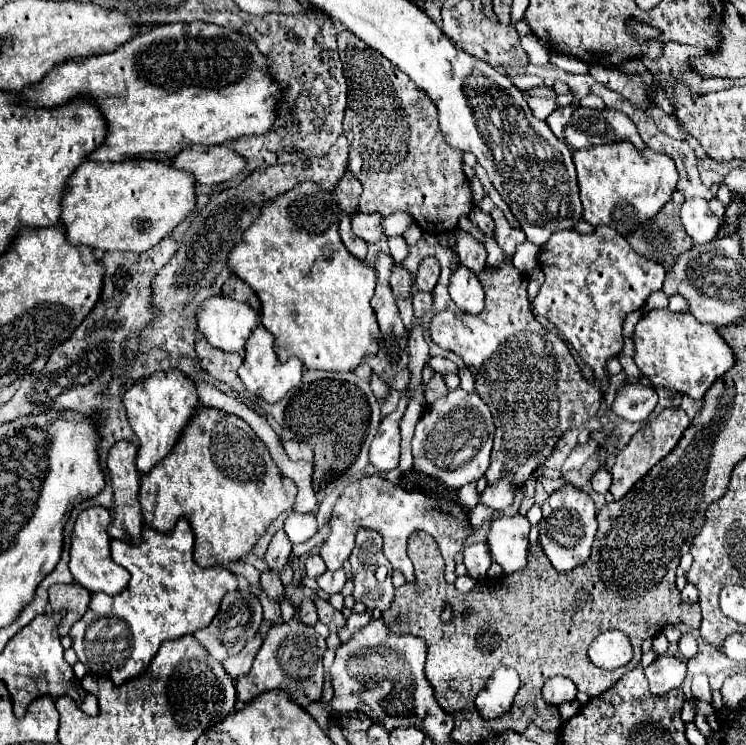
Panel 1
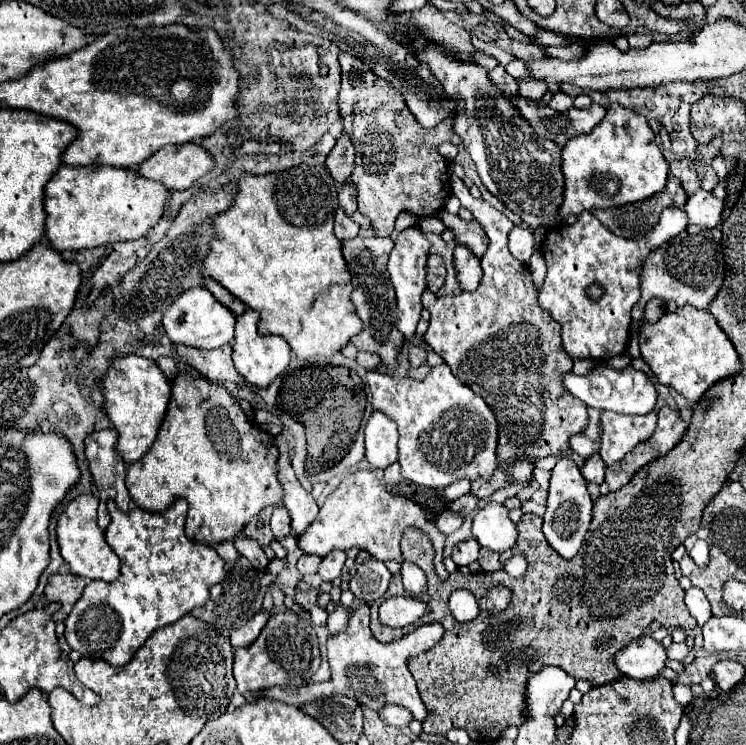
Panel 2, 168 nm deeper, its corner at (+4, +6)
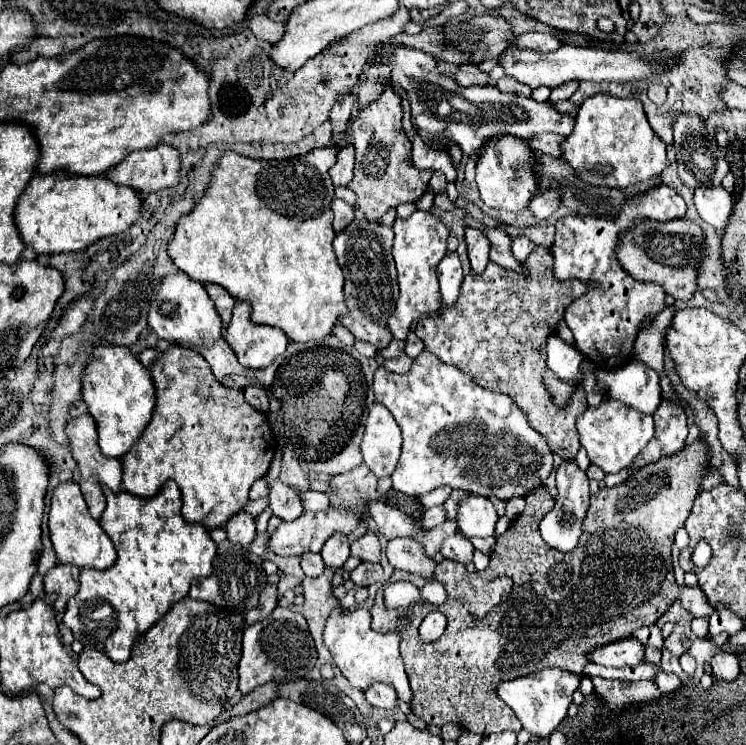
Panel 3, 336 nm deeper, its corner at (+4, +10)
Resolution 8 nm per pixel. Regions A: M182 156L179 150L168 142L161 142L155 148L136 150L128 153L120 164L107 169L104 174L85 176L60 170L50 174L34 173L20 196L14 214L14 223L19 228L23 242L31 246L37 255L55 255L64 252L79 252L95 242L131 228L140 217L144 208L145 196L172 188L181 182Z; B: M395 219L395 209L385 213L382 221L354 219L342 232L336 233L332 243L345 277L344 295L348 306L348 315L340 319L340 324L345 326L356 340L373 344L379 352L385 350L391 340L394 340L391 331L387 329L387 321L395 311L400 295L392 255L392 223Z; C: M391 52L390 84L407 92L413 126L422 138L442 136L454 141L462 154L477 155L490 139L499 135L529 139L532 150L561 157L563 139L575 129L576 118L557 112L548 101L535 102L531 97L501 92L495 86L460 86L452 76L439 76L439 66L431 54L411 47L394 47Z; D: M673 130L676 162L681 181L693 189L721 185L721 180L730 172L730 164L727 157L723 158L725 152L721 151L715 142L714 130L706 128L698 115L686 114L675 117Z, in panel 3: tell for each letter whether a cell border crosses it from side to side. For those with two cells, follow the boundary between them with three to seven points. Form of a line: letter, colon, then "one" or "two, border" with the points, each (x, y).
A: two, border (103, 174), (113, 182), (130, 186), (145, 195)
B: one
C: two, border (564, 137), (557, 133), (544, 132), (529, 139)
D: one

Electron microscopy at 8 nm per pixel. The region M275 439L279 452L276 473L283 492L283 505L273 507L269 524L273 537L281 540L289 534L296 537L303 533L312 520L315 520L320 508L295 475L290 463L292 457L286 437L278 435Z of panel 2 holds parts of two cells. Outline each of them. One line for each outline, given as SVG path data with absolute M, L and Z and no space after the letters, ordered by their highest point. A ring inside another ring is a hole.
M276 436L276 446L279 452L277 460L277 480L281 484L283 492L283 505L289 510L291 515L291 532L290 536L299 536L307 529L312 520L315 520L320 508L313 496L303 489L300 479L295 475L291 465L290 445L286 437Z
M275 505L273 508L273 516L269 522L270 529L273 532L273 537L276 540L281 540L281 538L289 536L291 532L291 515L289 515L289 510L285 508L285 505Z

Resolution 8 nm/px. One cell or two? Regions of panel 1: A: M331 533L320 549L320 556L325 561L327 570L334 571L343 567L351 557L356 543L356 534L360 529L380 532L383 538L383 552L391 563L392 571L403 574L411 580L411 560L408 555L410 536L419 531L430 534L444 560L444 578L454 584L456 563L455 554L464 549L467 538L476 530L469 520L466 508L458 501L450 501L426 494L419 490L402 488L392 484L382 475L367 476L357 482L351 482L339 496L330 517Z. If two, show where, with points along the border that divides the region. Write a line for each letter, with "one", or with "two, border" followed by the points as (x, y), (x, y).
A: one

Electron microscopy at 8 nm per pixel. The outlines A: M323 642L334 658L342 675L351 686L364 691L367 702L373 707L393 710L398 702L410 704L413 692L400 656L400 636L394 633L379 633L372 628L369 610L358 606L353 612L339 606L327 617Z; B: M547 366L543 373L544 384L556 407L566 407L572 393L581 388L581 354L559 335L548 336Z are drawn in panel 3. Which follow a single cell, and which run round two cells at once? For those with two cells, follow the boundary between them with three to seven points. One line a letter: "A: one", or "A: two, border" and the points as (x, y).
A: two, border (363, 690), (376, 682), (385, 683), (395, 690), (399, 700)
B: two, border (548, 369), (560, 379), (569, 380), (577, 388)

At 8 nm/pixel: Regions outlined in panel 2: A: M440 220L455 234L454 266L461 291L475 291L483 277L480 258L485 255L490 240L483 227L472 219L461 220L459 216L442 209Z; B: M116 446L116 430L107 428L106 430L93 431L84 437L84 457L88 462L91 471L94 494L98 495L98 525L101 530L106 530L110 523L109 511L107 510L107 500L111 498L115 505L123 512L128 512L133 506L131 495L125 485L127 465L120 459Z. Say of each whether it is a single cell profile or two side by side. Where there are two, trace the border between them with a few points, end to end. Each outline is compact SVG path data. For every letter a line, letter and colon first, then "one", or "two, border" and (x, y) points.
A: two, border (455, 242), (463, 243), (479, 259)
B: one

